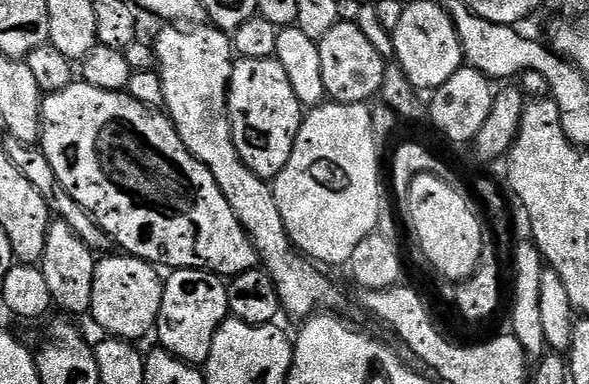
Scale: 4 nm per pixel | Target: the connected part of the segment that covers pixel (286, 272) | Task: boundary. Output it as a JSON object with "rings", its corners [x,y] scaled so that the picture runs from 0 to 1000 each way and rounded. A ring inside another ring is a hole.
{"rings":[[[284,65],[270,104],[260,112],[267,193],[277,216],[282,297],[297,323],[317,396],[362,451],[362,471],[368,471],[382,523],[389,523],[389,544],[396,544],[402,576],[426,620],[445,703],[467,734],[475,802],[506,836],[521,836],[543,805],[553,802],[548,799],[553,789],[567,784],[569,747],[542,708],[547,703],[509,661],[494,630],[484,576],[477,576],[477,544],[470,544],[462,479],[421,440],[402,398],[392,344],[392,292],[385,284],[396,112],[387,83],[363,65],[350,68],[333,81],[311,81],[317,76]]]}

